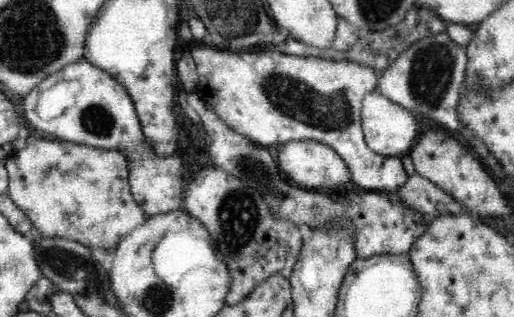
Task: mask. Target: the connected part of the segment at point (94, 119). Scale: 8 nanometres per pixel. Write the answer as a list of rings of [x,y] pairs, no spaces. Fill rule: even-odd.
[[[82,60],[49,75],[24,98],[24,115],[30,127],[44,132],[51,138],[122,152],[129,165],[131,195],[148,217],[182,209],[182,199],[184,199],[182,157],[178,153],[174,153],[172,159],[158,156],[154,148],[145,140],[133,99],[127,89],[98,66]],[[61,79],[66,81],[78,79],[82,83],[82,93],[76,97],[78,107],[68,109],[62,117],[52,121],[40,119],[36,106],[39,103],[41,90],[48,89]]]

